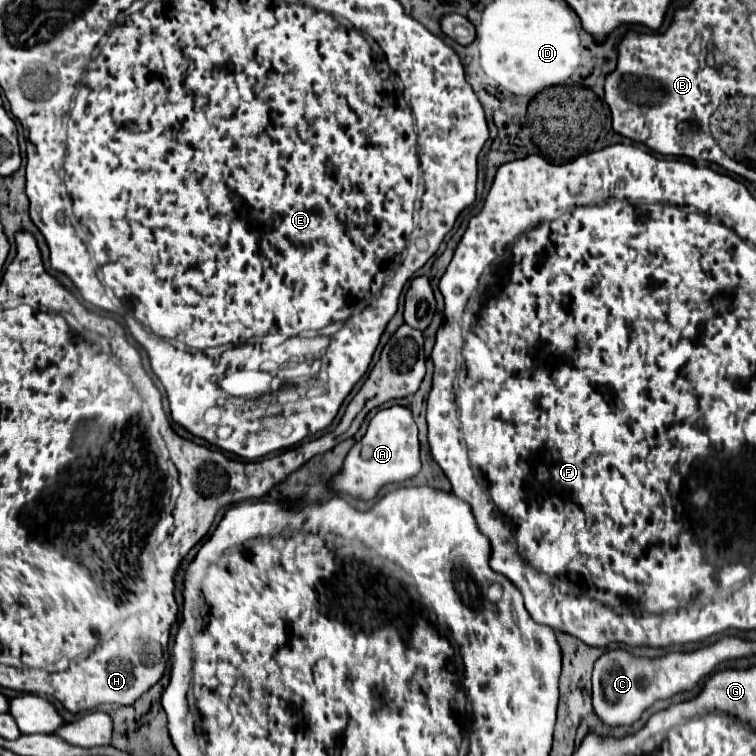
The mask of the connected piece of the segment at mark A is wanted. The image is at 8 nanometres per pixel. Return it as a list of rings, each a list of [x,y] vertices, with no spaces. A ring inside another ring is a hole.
[[[393,406],[377,412],[369,422],[365,436],[351,448],[345,458],[343,472],[333,478],[333,488],[337,492],[345,492],[363,500],[369,500],[377,494],[377,490],[387,482],[403,482],[405,478],[413,478],[421,470],[419,460],[419,438],[417,424],[409,408]]]

